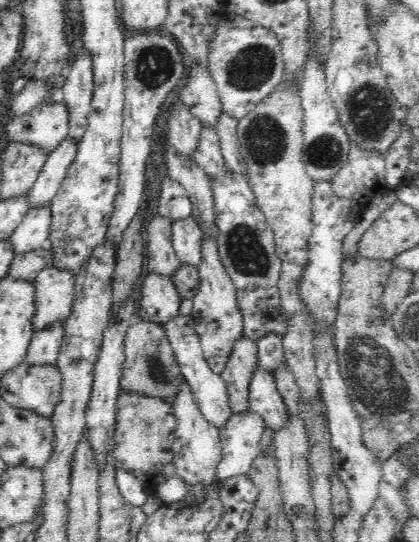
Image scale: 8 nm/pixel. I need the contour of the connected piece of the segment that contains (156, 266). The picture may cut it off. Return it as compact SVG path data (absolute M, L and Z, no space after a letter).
M158 213L145 224L146 268L149 271L170 277L180 266L181 261L172 244L171 227L173 222Z

